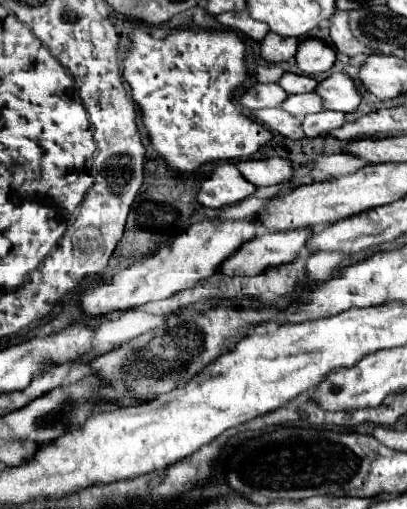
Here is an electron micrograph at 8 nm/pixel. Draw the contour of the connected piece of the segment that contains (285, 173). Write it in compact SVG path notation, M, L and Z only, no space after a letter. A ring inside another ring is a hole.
M279 157L259 159L259 161L253 161L253 159L237 161L237 169L247 181L251 181L257 187L285 183L293 175L291 163L287 159L279 159Z

